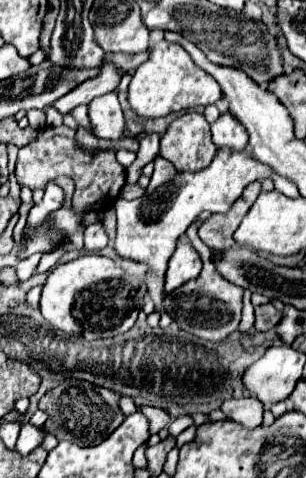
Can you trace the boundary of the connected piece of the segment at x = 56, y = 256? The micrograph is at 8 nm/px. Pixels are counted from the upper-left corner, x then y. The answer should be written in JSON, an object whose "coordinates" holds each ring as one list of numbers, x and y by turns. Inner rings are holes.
{"coordinates":[[68,240,62,244,60,250,56,252,48,252,48,254,42,254,38,266,36,266,36,274,42,274,42,272,48,272,52,266,56,266,56,262,60,260,60,256,66,252,66,246,68,246]]}

